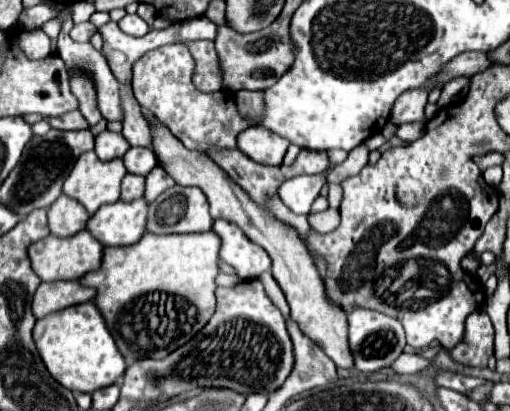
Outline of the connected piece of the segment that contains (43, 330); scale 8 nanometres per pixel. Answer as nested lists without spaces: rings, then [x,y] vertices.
[[[89,301],[37,319],[33,341],[47,371],[69,391],[93,393],[113,385],[125,373],[125,359],[109,335],[99,309]]]

